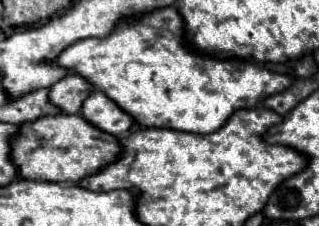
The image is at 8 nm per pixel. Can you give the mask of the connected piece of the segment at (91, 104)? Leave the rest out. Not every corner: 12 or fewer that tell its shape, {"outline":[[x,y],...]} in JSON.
{"outline":[[99,91],[83,101],[81,117],[103,133],[125,135],[133,125]]}

